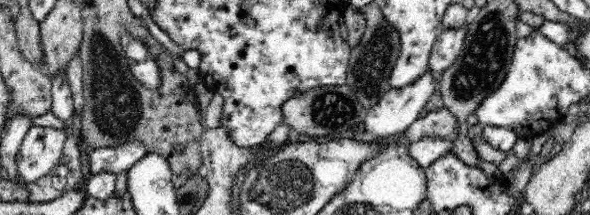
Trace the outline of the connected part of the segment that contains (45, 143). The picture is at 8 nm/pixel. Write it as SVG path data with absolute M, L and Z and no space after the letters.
M34 124L22 140L19 149L21 163L17 166L17 173L32 184L48 175L62 157L66 136L63 129Z

